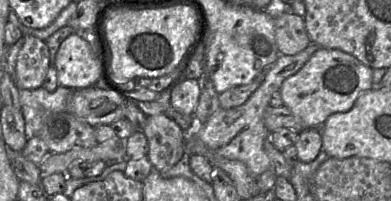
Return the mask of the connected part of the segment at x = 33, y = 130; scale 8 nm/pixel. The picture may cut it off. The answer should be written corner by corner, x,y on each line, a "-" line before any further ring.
59,85
53,92
43,87
18,90
21,112
25,121
25,137
28,141
34,136
39,136
39,131
50,115
67,112
69,99
77,89

